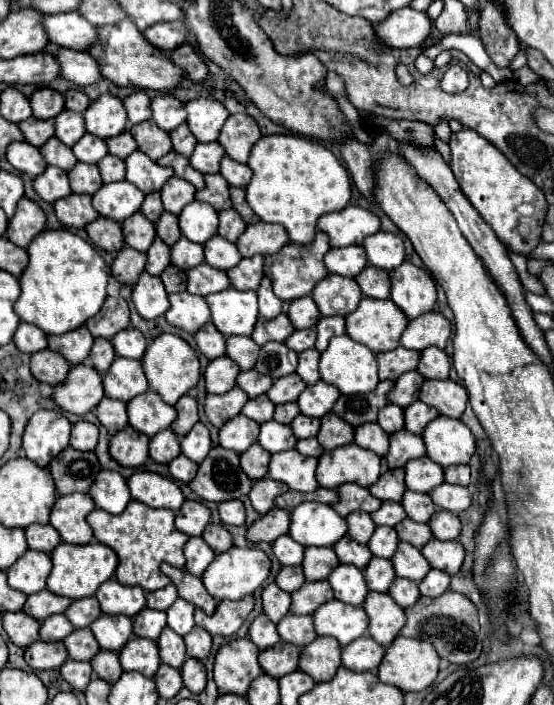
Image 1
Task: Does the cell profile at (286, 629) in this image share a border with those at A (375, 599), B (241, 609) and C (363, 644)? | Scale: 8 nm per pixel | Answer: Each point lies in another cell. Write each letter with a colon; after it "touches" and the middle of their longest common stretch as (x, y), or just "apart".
A: apart
B: apart
C: apart

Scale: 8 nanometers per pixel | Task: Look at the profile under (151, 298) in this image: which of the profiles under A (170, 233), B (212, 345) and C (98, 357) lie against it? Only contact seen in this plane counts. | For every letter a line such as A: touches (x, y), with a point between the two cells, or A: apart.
A: apart
B: apart
C: apart

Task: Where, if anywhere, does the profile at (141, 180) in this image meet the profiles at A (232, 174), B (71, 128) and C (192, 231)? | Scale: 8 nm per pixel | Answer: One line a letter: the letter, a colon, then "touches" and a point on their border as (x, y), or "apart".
A: apart
B: apart
C: apart

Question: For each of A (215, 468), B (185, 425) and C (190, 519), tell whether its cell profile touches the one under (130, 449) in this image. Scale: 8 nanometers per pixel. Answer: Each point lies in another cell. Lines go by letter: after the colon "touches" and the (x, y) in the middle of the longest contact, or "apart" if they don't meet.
A: apart
B: apart
C: apart

